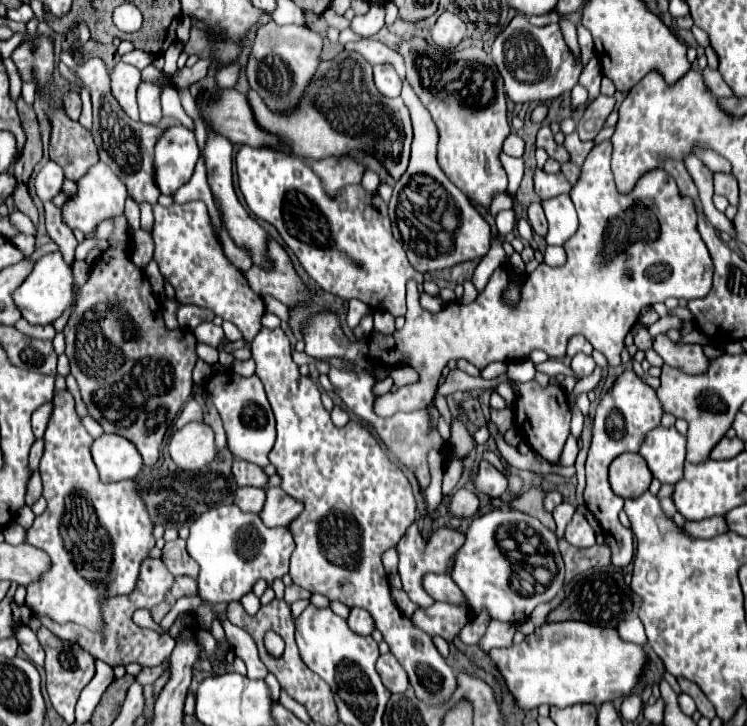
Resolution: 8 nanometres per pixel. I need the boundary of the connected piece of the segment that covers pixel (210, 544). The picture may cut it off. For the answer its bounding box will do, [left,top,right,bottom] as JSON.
[187,506,293,604]

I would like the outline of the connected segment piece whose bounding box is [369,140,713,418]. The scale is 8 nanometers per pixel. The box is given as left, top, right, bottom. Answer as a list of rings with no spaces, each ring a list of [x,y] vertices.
[[[611,140],[595,144],[587,154],[579,180],[571,188],[569,196],[579,214],[577,232],[563,244],[567,262],[559,268],[537,266],[531,274],[525,274],[519,286],[519,302],[509,306],[503,300],[507,286],[511,284],[510,276],[504,266],[500,266],[491,274],[485,290],[471,304],[447,304],[445,310],[433,314],[421,308],[419,292],[415,282],[407,282],[407,314],[405,326],[395,330],[393,334],[381,334],[373,330],[369,334],[369,362],[381,364],[387,368],[399,366],[403,360],[419,374],[419,382],[407,384],[397,392],[387,392],[379,396],[373,404],[373,412],[381,418],[393,416],[395,412],[413,412],[421,408],[421,386],[435,386],[437,370],[443,370],[445,364],[455,358],[469,358],[475,368],[485,368],[489,362],[503,362],[525,358],[533,348],[545,350],[549,356],[565,356],[565,346],[571,336],[583,334],[595,350],[599,350],[609,366],[621,364],[623,338],[633,328],[633,320],[639,318],[643,306],[651,306],[655,302],[665,302],[669,296],[675,298],[701,298],[711,290],[713,278],[713,262],[707,252],[705,242],[697,232],[697,212],[695,204],[689,196],[681,196],[673,176],[663,168],[649,170],[643,174],[635,188],[629,194],[619,194],[615,188],[613,174],[609,168],[611,160]]]

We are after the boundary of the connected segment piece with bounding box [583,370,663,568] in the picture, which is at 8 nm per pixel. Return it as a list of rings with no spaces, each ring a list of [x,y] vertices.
[[[625,370],[613,384],[613,388],[601,398],[595,422],[593,422],[593,442],[589,448],[585,472],[587,472],[587,488],[585,488],[585,502],[591,512],[595,512],[603,532],[605,542],[611,546],[613,552],[613,566],[625,568],[633,558],[633,532],[625,526],[621,526],[617,514],[623,510],[623,500],[611,490],[607,480],[607,468],[609,464],[625,452],[639,452],[639,446],[645,438],[645,434],[659,426],[663,416],[661,404],[657,402],[655,390],[647,386],[633,370]]]

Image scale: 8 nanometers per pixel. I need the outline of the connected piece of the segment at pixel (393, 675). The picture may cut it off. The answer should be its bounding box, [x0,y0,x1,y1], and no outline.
[375,652,409,692]

